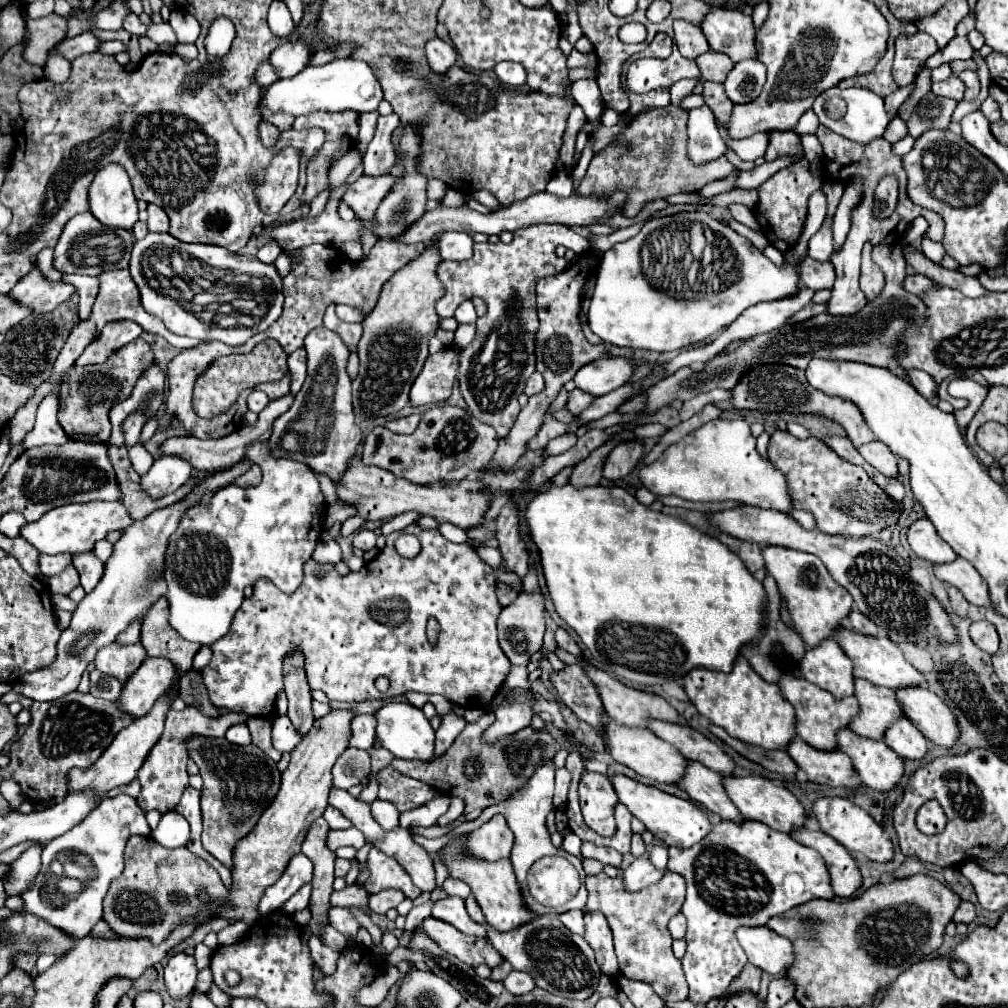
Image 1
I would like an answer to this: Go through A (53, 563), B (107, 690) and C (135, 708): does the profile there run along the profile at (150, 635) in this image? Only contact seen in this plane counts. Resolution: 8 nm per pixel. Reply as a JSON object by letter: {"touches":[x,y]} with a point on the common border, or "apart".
{"A":"apart","B":"apart","C":{"touches":[169,660]}}

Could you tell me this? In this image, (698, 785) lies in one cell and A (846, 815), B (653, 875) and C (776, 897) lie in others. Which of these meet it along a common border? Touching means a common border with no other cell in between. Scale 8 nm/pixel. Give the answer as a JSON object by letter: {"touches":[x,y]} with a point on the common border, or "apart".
{"A":"apart","B":"apart","C":{"touches":[730,819]}}

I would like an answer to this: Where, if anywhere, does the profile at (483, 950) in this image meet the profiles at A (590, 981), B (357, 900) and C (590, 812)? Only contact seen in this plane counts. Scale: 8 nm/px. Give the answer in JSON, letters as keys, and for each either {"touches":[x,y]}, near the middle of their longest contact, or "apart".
{"A":{"touches":[495,948]},"B":"apart","C":"apart"}

